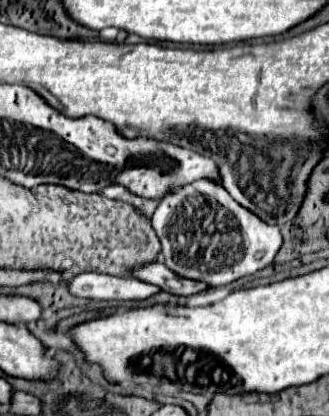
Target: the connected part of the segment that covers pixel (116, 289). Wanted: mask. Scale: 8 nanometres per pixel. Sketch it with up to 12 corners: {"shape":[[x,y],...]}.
{"shape":[[80,273],[62,283],[98,301],[146,299],[160,291],[134,277]]}

